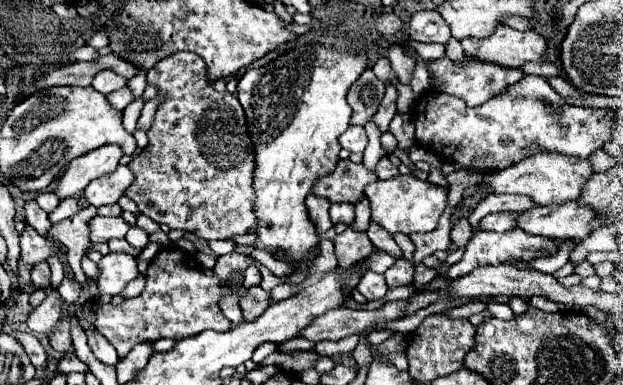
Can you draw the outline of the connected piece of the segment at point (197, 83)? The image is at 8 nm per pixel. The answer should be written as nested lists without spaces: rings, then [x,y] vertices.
[[[175,53],[163,61],[159,61],[151,71],[147,71],[147,85],[153,85],[157,87],[157,91],[165,93],[165,99],[159,103],[157,107],[157,115],[155,115],[155,123],[153,127],[149,129],[147,137],[149,137],[149,145],[129,163],[131,171],[135,173],[135,183],[129,187],[127,191],[127,197],[133,199],[137,203],[137,207],[141,209],[143,215],[151,217],[153,221],[157,223],[165,223],[169,225],[171,229],[181,229],[181,231],[187,231],[187,233],[193,233],[201,239],[229,239],[233,235],[245,235],[253,223],[255,223],[255,211],[253,211],[253,187],[251,187],[251,173],[253,173],[253,145],[251,145],[251,139],[247,135],[247,125],[245,125],[245,113],[243,113],[243,107],[241,103],[237,101],[235,95],[231,93],[217,93],[213,89],[213,83],[207,81],[207,71],[203,69],[201,71],[201,65],[203,65],[203,59],[195,53]]]

